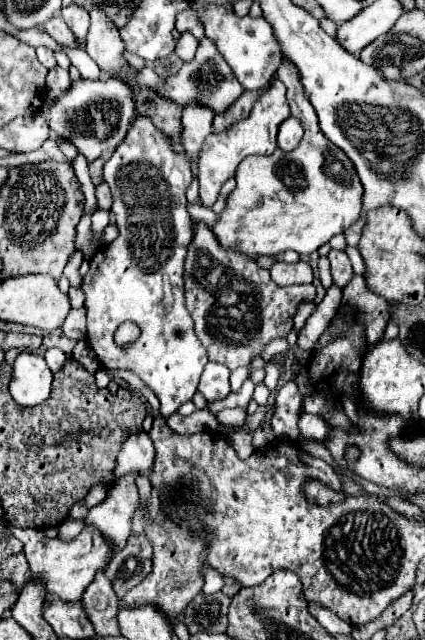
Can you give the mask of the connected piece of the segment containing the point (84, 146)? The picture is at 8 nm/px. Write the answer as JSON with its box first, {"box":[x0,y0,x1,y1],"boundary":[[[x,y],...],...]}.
{"box":[44,79,136,163],"boundary":[[[80,79],[80,81],[74,81],[70,91],[64,97],[56,99],[52,107],[44,105],[44,115],[46,115],[48,127],[52,129],[52,133],[72,141],[76,149],[90,163],[102,157],[104,153],[112,153],[122,143],[122,139],[126,137],[126,131],[130,129],[130,119],[136,115],[136,111],[134,111],[132,93],[122,81],[118,79],[104,79],[104,81],[102,79],[98,81]]]}

